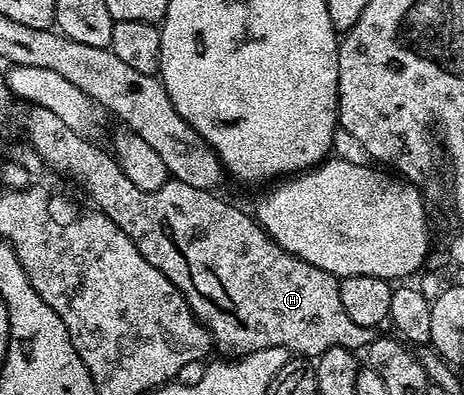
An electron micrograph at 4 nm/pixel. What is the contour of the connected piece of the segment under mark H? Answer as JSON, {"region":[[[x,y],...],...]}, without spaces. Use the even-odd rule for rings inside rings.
{"region":[[[37,105],[25,108],[25,110],[24,133],[28,136],[27,144],[31,149],[44,161],[49,170],[51,168],[57,169],[58,172],[65,173],[68,177],[73,177],[88,192],[89,199],[96,204],[93,206],[99,212],[105,213],[119,229],[126,231],[126,235],[130,235],[134,247],[138,247],[138,251],[142,251],[146,263],[158,267],[158,271],[162,271],[162,275],[166,275],[166,279],[170,279],[170,283],[174,283],[174,287],[178,287],[178,291],[186,299],[190,311],[196,316],[197,321],[208,330],[208,334],[212,336],[215,348],[217,350],[220,348],[224,352],[221,354],[243,355],[254,351],[262,351],[266,347],[282,347],[287,349],[289,354],[299,355],[304,359],[315,359],[321,357],[326,351],[330,351],[330,347],[342,347],[353,351],[367,350],[369,343],[374,339],[373,330],[358,327],[358,323],[354,323],[354,319],[350,319],[350,315],[346,315],[346,311],[342,311],[342,295],[340,294],[340,282],[337,277],[322,271],[318,267],[314,267],[310,263],[306,263],[302,259],[298,259],[298,255],[283,249],[266,230],[256,224],[251,212],[243,213],[238,206],[231,205],[230,202],[223,201],[220,197],[215,197],[217,194],[211,189],[190,187],[190,183],[182,183],[175,179],[170,179],[162,187],[158,187],[158,191],[142,191],[142,187],[138,187],[133,181],[126,179],[122,167],[116,162],[115,156],[107,148],[104,150],[100,143],[87,141],[82,135],[70,131],[70,127],[66,127],[66,123],[62,123],[62,119],[58,119],[58,115],[54,115],[54,111],[46,111],[46,107],[38,107]]]}

